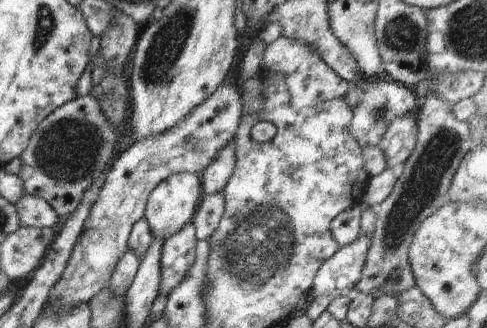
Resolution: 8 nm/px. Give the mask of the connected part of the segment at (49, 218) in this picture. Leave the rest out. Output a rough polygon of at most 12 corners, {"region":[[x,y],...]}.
{"region":[[25,193],[16,214],[25,227],[59,228],[42,198]]}

